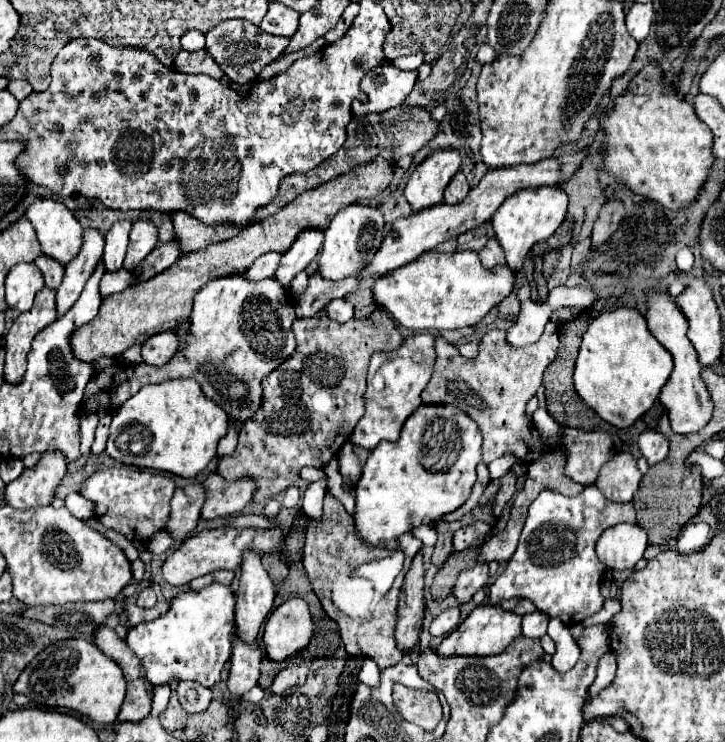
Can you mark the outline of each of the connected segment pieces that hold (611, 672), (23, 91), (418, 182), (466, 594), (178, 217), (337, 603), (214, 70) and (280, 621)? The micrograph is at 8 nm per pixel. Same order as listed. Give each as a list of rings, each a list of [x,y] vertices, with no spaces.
[[[605,654],[601,658],[601,662],[597,664],[597,676],[595,676],[595,682],[589,686],[589,698],[595,698],[601,690],[605,690],[613,678],[615,678],[615,668],[617,668],[617,662],[615,662],[615,656],[613,654]]]
[[[9,80],[7,90],[11,90],[17,100],[23,100],[33,92],[33,88],[31,88],[31,84],[27,80]]]
[[[455,148],[435,150],[417,164],[405,186],[405,198],[409,200],[413,212],[443,202],[443,190],[459,172],[459,166],[461,154]]]
[[[477,564],[477,566],[473,566],[473,568],[459,574],[459,580],[453,588],[455,598],[459,600],[459,604],[463,604],[463,602],[471,600],[471,596],[479,588],[487,586],[487,582],[489,582],[489,564]]]
[[[175,212],[173,226],[175,226],[175,240],[181,244],[183,252],[207,248],[209,244],[229,240],[237,236],[241,230],[245,230],[245,228],[207,226],[207,224],[201,224],[195,216],[189,216],[189,212]]]
[[[327,492],[321,520],[309,520],[309,526],[307,526],[307,538],[305,538],[305,546],[303,546],[303,566],[307,570],[307,576],[311,580],[315,594],[321,600],[323,610],[327,612],[329,618],[333,618],[337,622],[347,654],[351,654],[351,656],[369,654],[377,660],[377,666],[381,670],[391,664],[401,662],[405,656],[405,652],[397,646],[394,635],[405,570],[395,578],[393,586],[383,596],[377,594],[373,590],[373,586],[369,586],[369,580],[361,580],[361,576],[357,576],[355,570],[361,564],[385,558],[387,554],[391,554],[391,552],[365,546],[363,542],[359,542],[353,536],[351,514],[347,514],[345,508],[341,506],[341,502],[331,492]]]
[[[181,50],[173,64],[175,64],[175,68],[179,72],[187,72],[187,74],[207,74],[207,76],[213,76],[213,78],[221,78],[223,76],[221,68],[207,54],[207,50],[197,50],[197,52]]]
[[[293,596],[271,614],[263,634],[265,652],[271,660],[285,660],[307,646],[311,632],[309,606],[305,600]]]

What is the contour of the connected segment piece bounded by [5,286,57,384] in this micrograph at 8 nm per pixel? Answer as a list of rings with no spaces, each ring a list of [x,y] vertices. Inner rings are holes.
[[[43,288],[43,292],[37,292],[35,302],[31,310],[19,314],[13,324],[9,334],[5,336],[5,348],[7,348],[7,358],[5,358],[5,380],[11,384],[17,384],[27,368],[27,352],[31,348],[31,340],[37,336],[41,328],[51,324],[57,318],[57,304],[55,304],[55,290]]]

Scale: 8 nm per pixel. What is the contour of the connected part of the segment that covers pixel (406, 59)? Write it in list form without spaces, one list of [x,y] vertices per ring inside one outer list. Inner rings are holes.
[[[423,54],[403,56],[403,58],[397,58],[397,60],[391,60],[389,64],[395,66],[395,68],[401,68],[401,70],[417,70],[423,64]]]

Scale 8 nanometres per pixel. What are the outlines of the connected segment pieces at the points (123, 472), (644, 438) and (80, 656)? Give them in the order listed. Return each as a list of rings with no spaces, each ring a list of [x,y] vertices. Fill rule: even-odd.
[[[105,468],[87,476],[79,488],[79,494],[93,502],[95,518],[105,526],[131,542],[147,542],[157,532],[165,530],[169,522],[169,500],[173,498],[175,482],[169,476],[149,470],[129,468]]]
[[[645,430],[639,436],[639,450],[647,458],[647,462],[653,466],[653,464],[661,462],[667,456],[669,440],[657,430]]]
[[[61,640],[39,652],[15,682],[15,692],[25,694],[31,702],[49,708],[69,708],[97,724],[113,724],[125,700],[125,678],[121,668],[101,656],[89,640]]]

